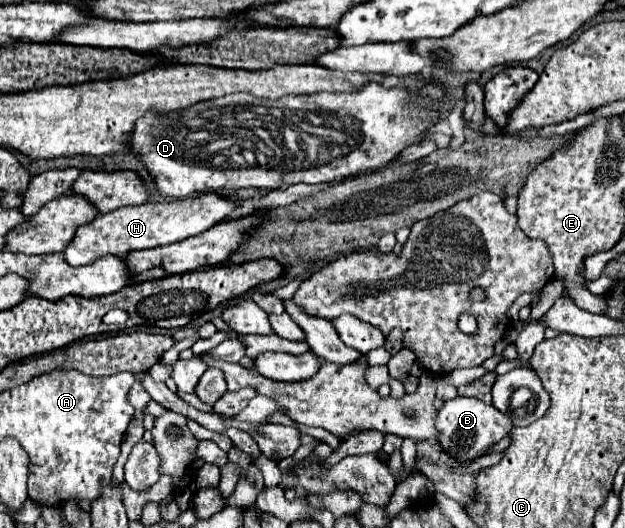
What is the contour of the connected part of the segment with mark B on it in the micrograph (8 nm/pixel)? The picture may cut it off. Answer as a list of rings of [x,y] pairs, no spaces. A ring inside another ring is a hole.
[[[456,397],[456,399],[446,401],[438,411],[436,427],[442,433],[442,437],[440,437],[442,449],[448,451],[452,457],[458,457],[460,461],[472,461],[472,459],[480,457],[490,445],[494,445],[496,441],[506,437],[512,429],[510,419],[506,415],[502,415],[502,411],[498,411],[494,405],[484,403],[482,399],[474,399],[474,397]]]

